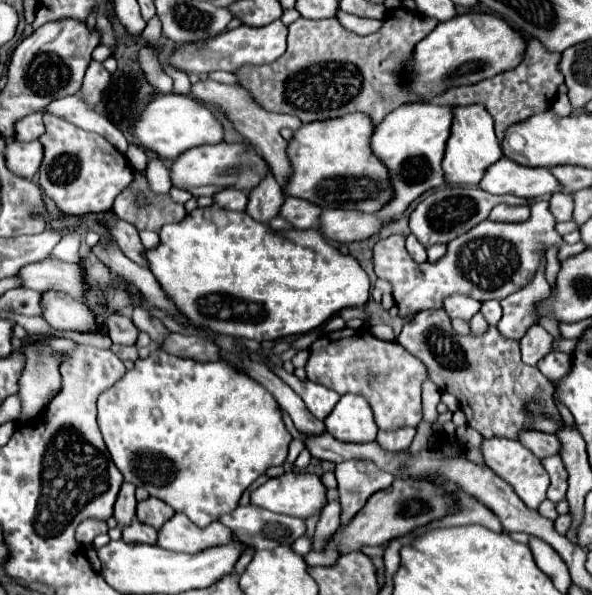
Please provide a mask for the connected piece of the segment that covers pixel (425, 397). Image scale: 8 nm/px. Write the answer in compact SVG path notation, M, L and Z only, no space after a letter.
M427 379L422 385L423 421L434 424L438 418L437 405L441 400L440 389Z

